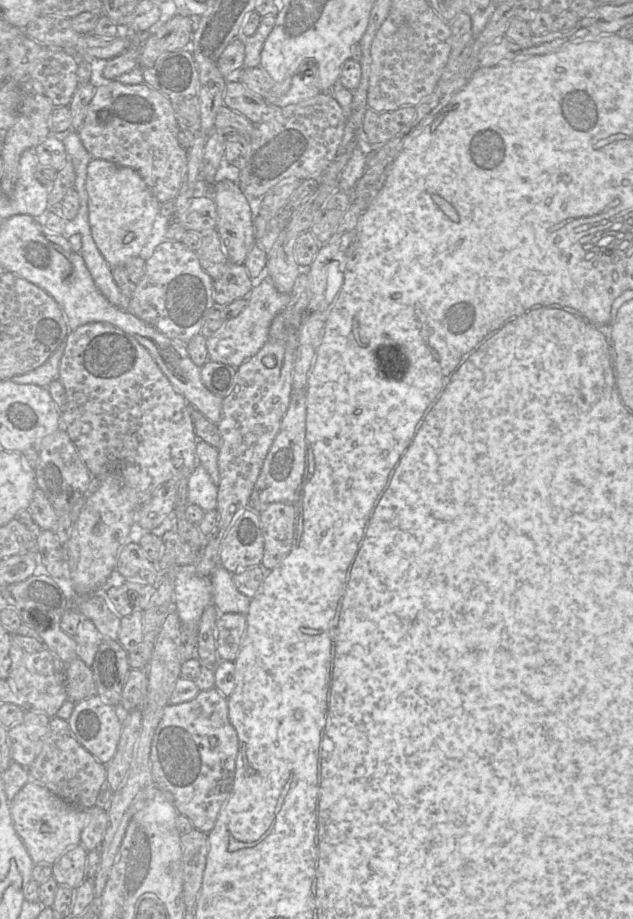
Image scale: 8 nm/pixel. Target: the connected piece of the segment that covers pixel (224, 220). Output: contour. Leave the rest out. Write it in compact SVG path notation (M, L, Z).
M230 179L214 182L210 195L216 205L216 230L220 236L227 260L233 264L243 264L248 252L255 244L253 224L254 201L247 199L239 185Z

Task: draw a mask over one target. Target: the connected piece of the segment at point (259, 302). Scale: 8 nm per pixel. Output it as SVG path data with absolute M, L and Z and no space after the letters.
M269 277L264 278L251 289L247 296L247 305L239 315L225 320L212 336L206 338L208 361L227 364L235 370L253 357L268 341L268 332L273 318L283 311L290 300L288 293L281 293L274 287Z

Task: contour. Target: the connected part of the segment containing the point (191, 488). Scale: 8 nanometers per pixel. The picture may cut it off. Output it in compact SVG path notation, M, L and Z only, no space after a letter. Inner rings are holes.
M198 464L188 477L187 503L199 506L204 513L216 510L217 493L208 472Z

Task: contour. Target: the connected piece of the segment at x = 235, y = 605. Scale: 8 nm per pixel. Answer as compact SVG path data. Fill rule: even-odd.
M220 565L211 576L211 593L219 614L248 613L251 599L237 590L233 575Z

